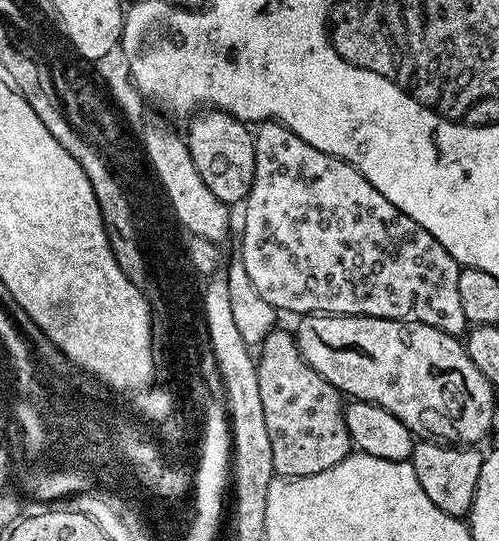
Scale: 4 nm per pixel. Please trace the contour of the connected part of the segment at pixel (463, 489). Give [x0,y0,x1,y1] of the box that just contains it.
[409,440,483,519]

